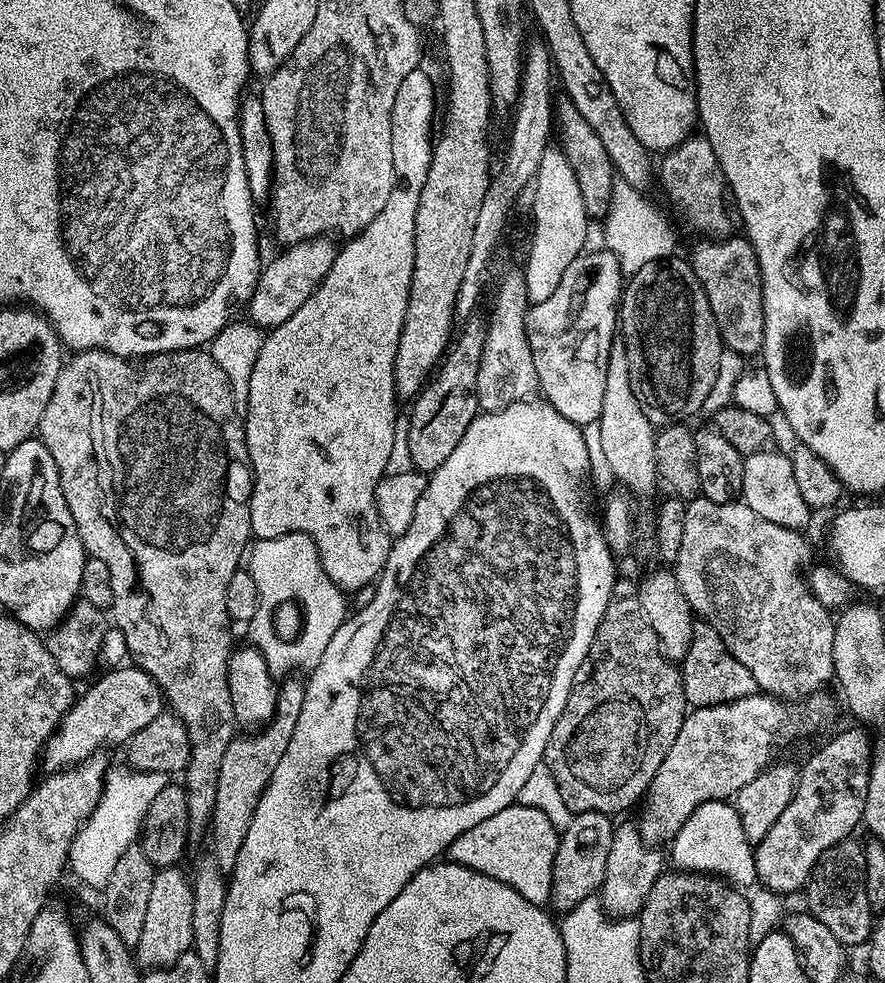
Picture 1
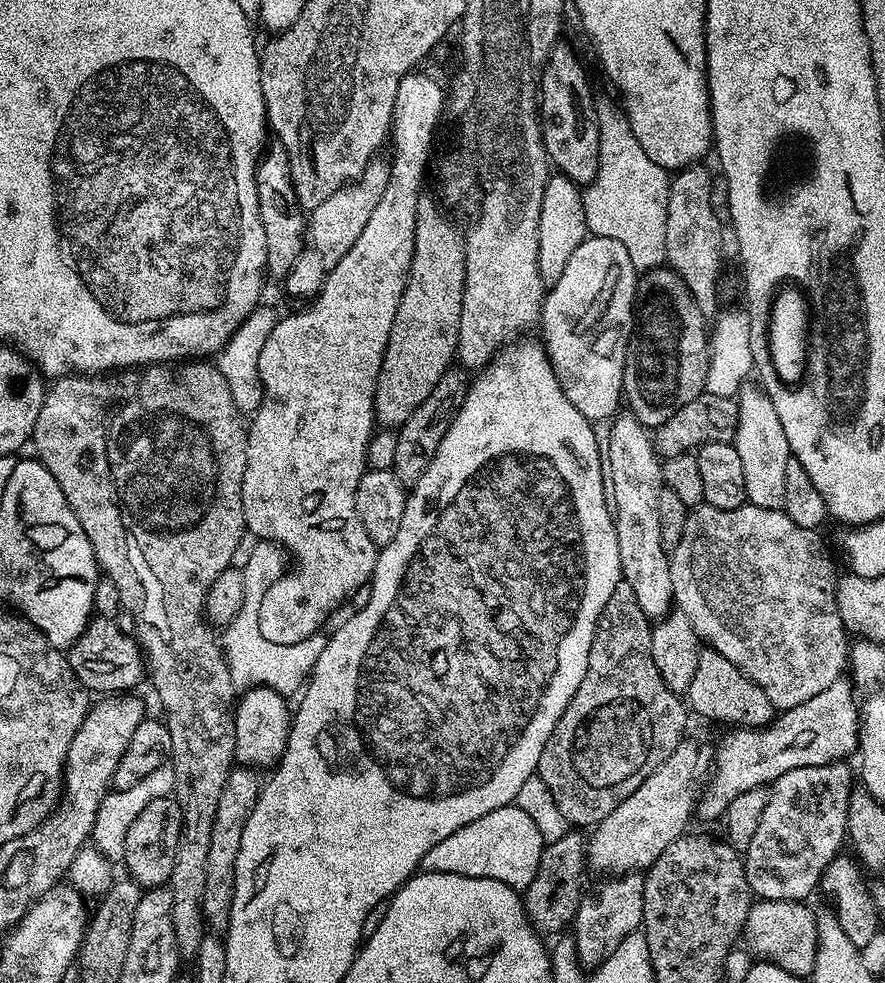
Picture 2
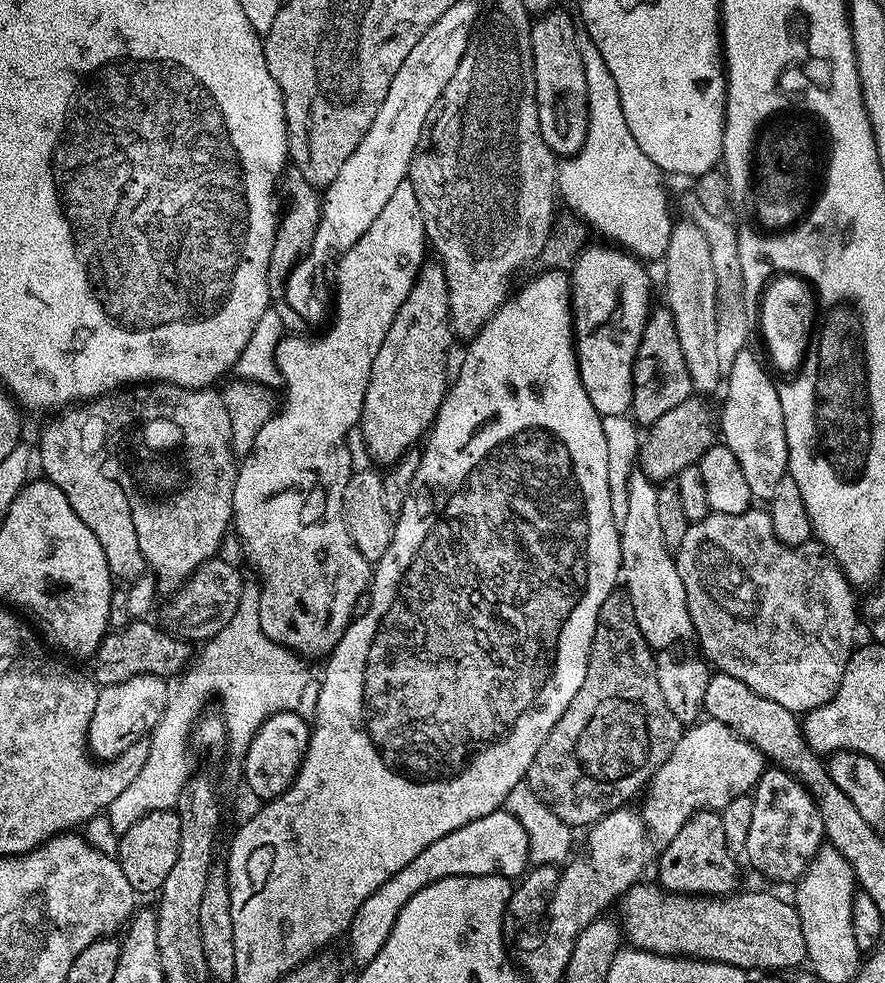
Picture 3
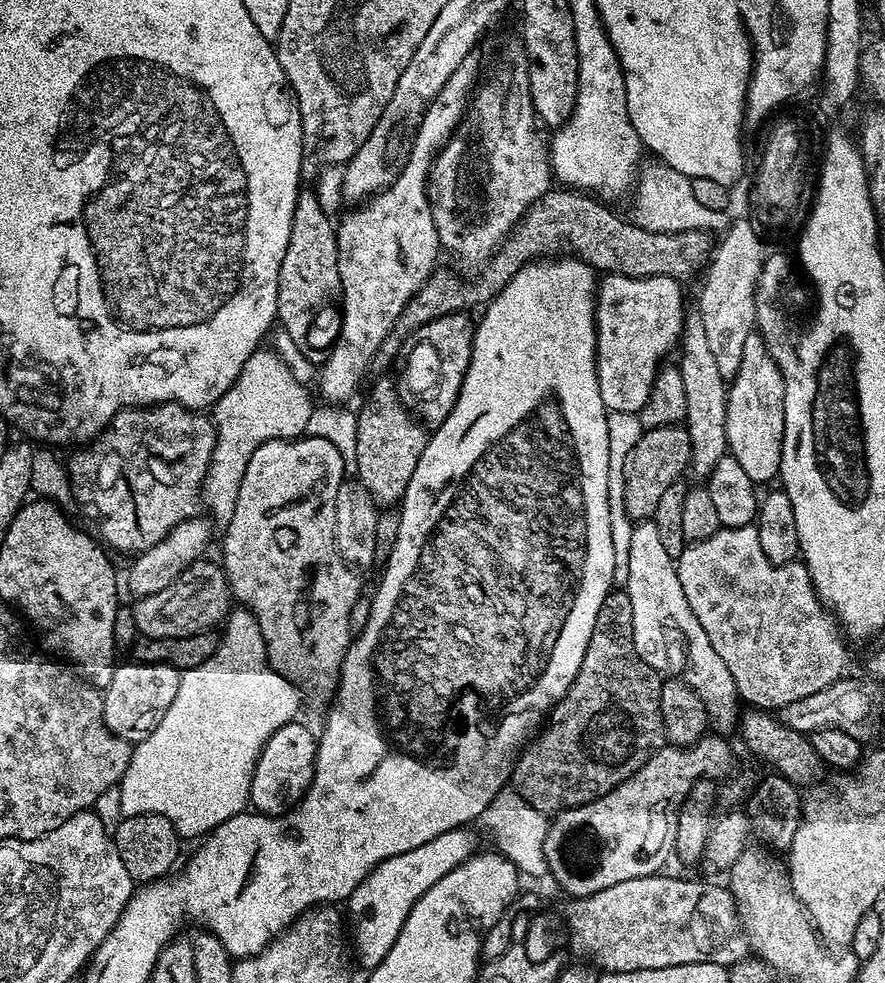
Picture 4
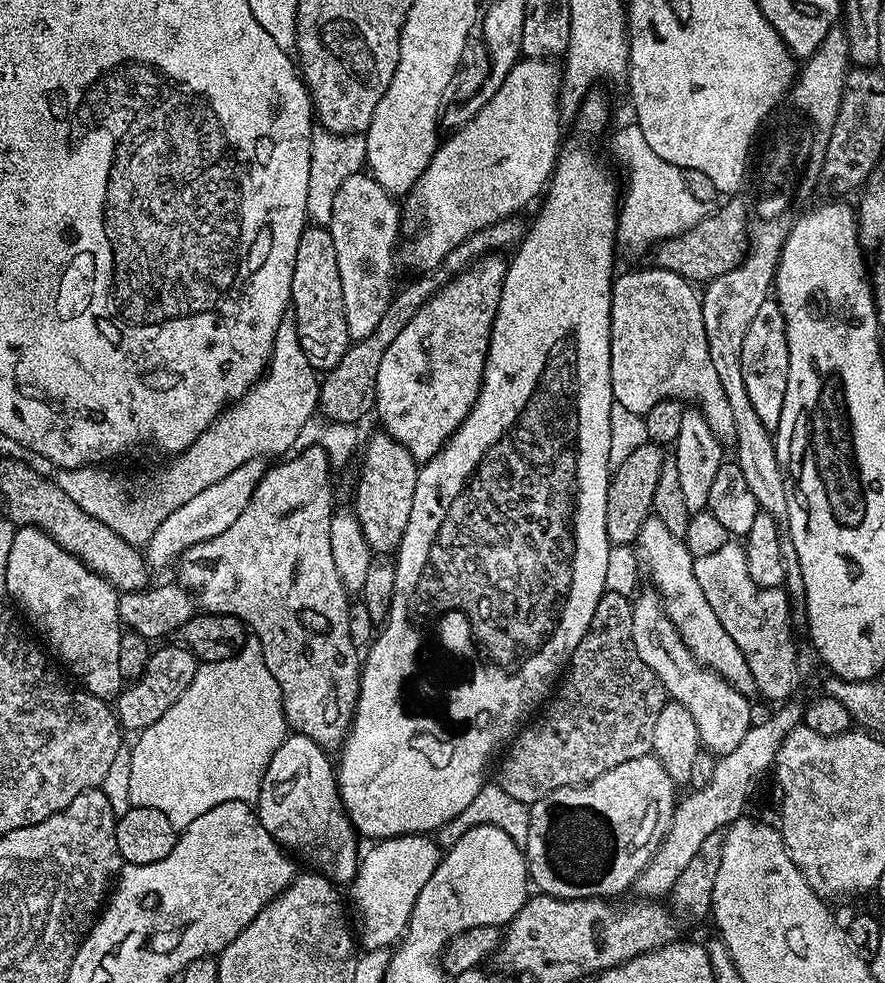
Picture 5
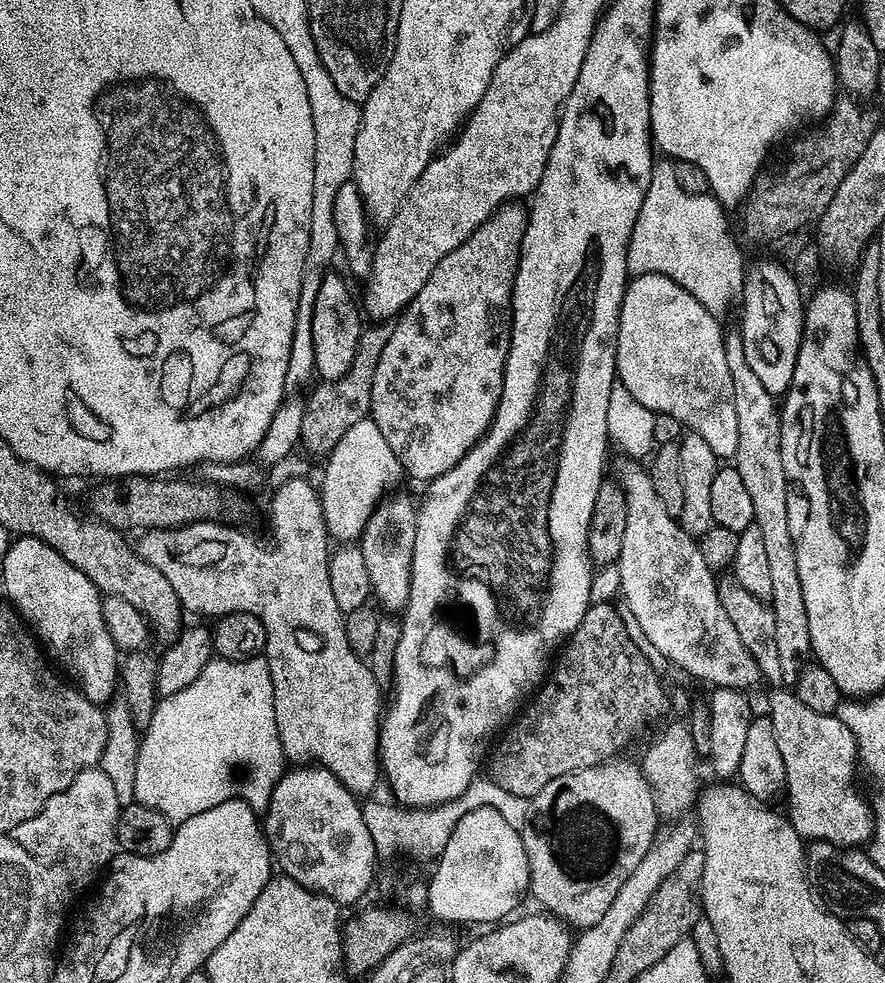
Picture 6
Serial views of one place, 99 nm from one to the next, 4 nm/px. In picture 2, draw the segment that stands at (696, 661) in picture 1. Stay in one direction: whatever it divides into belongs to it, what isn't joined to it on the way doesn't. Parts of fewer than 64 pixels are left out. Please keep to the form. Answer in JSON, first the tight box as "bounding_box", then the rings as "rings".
{"bounding_box":[686,646,774,728],"rings":[[[707,646],[701,647],[698,654],[698,670],[694,670],[694,679],[690,682],[686,693],[686,704],[695,715],[697,712],[698,715],[705,716],[708,720],[717,720],[720,724],[728,723],[728,726],[765,728],[774,719],[772,703],[770,698],[766,698],[762,686],[758,686],[749,676],[742,674],[738,670],[738,666],[734,666],[734,662],[730,662],[730,658],[722,658],[722,654],[718,654],[718,650]]]}

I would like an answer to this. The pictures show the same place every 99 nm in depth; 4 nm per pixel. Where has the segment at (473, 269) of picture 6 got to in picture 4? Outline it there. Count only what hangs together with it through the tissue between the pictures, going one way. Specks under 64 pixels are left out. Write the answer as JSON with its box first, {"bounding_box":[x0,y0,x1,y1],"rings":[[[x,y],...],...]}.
{"bounding_box":[394,311,473,426],"rings":[[[463,311],[438,319],[415,328],[408,341],[400,347],[400,373],[394,376],[396,393],[405,408],[425,425],[435,426],[448,417],[460,393],[466,370],[472,357],[473,321],[468,321]]]}

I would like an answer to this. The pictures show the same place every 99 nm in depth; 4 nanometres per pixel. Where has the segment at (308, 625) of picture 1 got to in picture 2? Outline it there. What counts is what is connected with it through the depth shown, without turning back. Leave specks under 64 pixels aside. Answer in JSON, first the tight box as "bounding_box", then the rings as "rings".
{"bounding_box":[222,539,325,697],"rings":[[[257,539],[256,545],[248,552],[248,561],[242,564],[246,598],[242,598],[242,610],[232,619],[222,632],[224,657],[228,660],[228,669],[237,689],[247,690],[253,686],[269,688],[284,697],[291,697],[291,692],[299,693],[307,685],[314,666],[318,662],[318,654],[322,654],[325,637],[317,634],[300,640],[296,644],[285,644],[278,640],[268,640],[262,635],[262,626],[258,626],[258,618],[262,610],[262,598],[266,598],[266,590],[274,586],[286,571],[286,553],[279,544],[271,540]]]}

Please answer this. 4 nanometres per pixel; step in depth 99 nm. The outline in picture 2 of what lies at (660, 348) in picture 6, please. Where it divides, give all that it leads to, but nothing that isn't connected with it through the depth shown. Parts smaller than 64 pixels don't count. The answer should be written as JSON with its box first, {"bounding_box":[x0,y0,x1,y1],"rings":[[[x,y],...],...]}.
{"bounding_box":[538,234,638,422],"rings":[[[588,234],[584,240],[578,245],[566,262],[565,269],[557,281],[550,284],[544,297],[544,304],[540,308],[540,318],[538,321],[539,335],[542,337],[544,349],[548,352],[548,360],[552,363],[554,374],[558,378],[558,382],[562,386],[562,390],[566,394],[566,398],[570,398],[570,402],[574,406],[574,410],[578,410],[578,414],[582,414],[589,422],[597,420],[607,420],[617,415],[618,409],[622,404],[622,393],[624,390],[624,363],[626,362],[626,354],[628,353],[628,345],[634,335],[634,325],[636,323],[636,286],[638,283],[638,269],[634,266],[634,262],[630,262],[630,254],[626,254],[626,249],[619,242],[614,242],[614,238],[602,238]]]}

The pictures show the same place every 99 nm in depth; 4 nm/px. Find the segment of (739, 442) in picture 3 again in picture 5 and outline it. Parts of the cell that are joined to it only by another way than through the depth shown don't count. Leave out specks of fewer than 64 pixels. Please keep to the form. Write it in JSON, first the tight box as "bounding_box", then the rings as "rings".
{"bounding_box":[742,298,790,430],"rings":[[[769,298],[758,307],[742,345],[742,379],[762,425],[774,430],[782,418],[782,402],[786,402],[786,374],[790,370],[790,350],[786,342],[786,322],[775,299]]]}

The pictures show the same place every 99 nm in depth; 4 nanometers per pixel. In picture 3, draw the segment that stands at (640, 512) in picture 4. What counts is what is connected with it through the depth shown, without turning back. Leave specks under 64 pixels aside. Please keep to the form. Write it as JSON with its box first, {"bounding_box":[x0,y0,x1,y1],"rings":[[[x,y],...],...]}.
{"bounding_box":[638,398,717,482],"rings":[[[700,398],[678,402],[678,406],[662,414],[658,422],[647,425],[640,441],[638,468],[639,471],[645,472],[653,482],[675,481],[679,472],[686,470],[686,466],[699,464],[702,454],[706,454],[706,450],[711,448],[717,439],[714,412],[712,416],[711,410],[702,401],[696,399]]]}

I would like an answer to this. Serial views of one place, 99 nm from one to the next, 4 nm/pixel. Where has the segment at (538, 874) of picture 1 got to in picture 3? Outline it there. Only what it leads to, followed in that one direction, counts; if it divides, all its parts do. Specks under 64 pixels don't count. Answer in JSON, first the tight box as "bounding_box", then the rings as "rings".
{"bounding_box":[346,811,529,966],"rings":[[[506,811],[486,814],[486,818],[474,818],[474,822],[466,822],[466,826],[458,826],[458,830],[450,830],[446,838],[438,838],[438,842],[430,842],[418,858],[414,858],[407,866],[402,866],[398,874],[391,876],[362,906],[358,906],[358,914],[354,914],[352,925],[348,927],[346,941],[352,947],[352,960],[356,966],[374,962],[378,958],[378,950],[386,946],[386,938],[390,938],[390,930],[406,902],[418,890],[451,876],[507,876],[520,878],[529,867],[528,835],[522,830],[522,822]]]}

